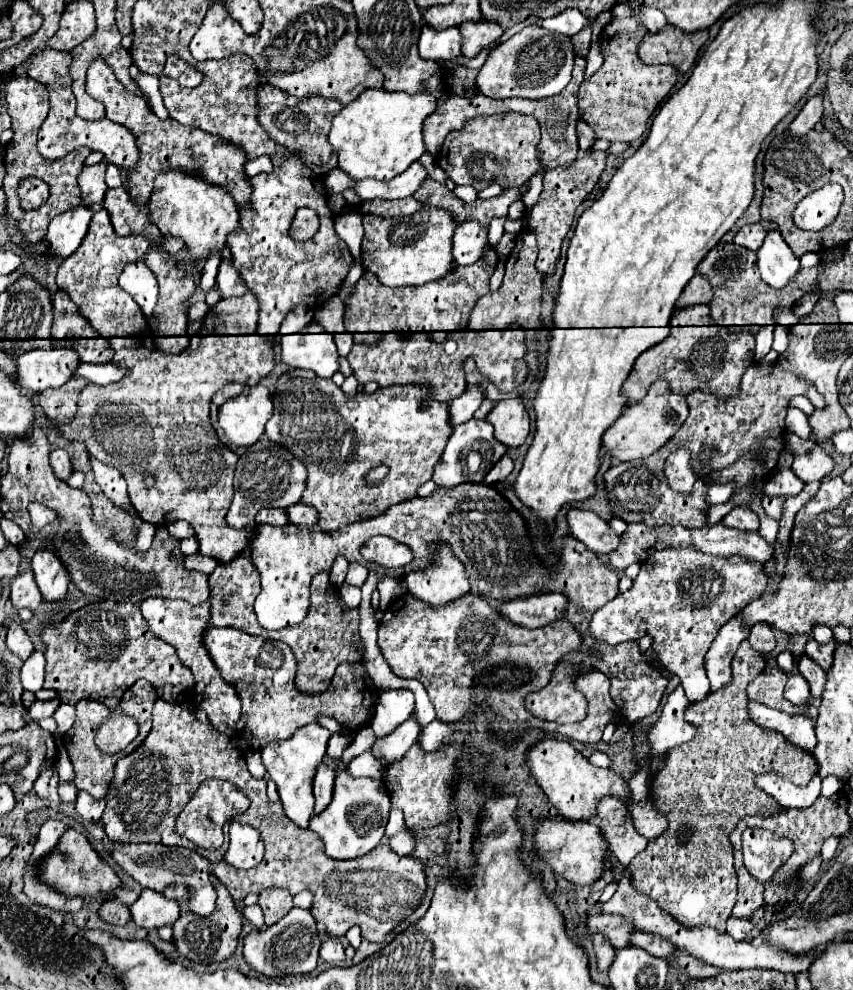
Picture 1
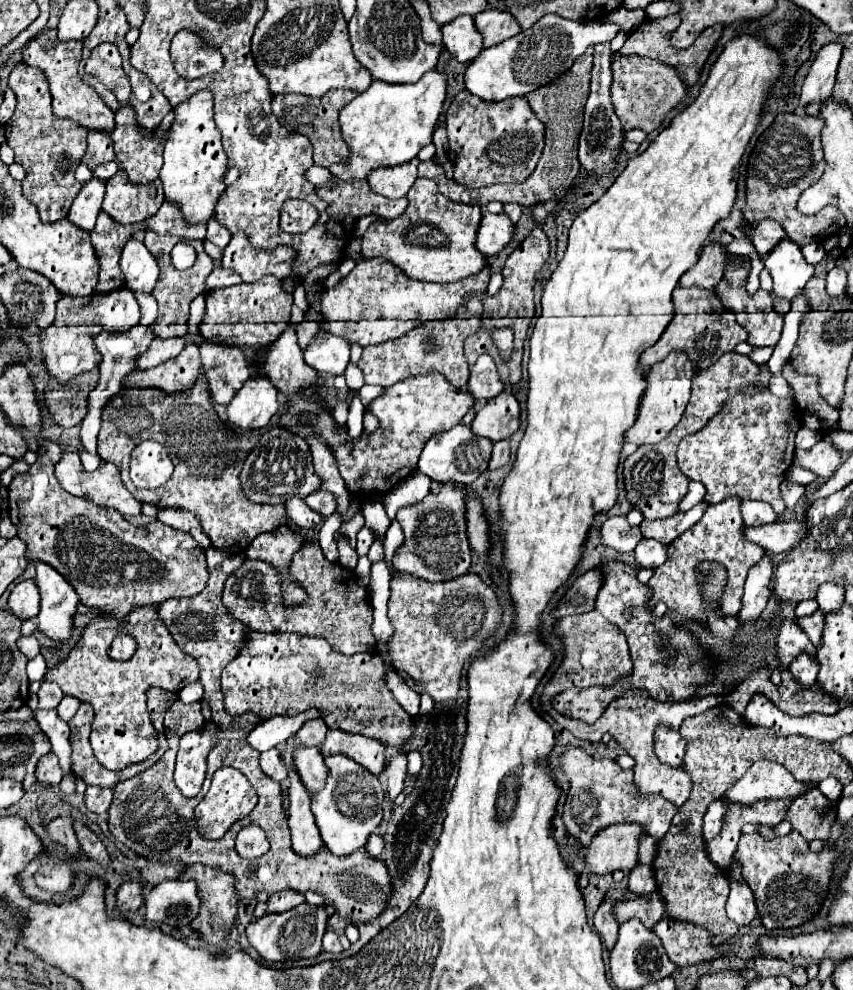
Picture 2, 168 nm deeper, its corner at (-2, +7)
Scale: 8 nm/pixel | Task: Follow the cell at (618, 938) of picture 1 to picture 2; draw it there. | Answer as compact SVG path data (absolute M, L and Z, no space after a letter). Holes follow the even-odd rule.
M654 891L650 895L638 897L638 899L626 899L626 901L618 903L614 913L616 913L618 923L624 923L624 921L636 917L642 923L646 923L646 929L654 929L654 925L666 915L666 903L664 903L662 895L658 891Z

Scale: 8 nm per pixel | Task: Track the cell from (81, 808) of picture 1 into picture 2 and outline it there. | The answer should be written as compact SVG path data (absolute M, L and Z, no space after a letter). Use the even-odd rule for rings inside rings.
M88 787L84 797L86 797L86 807L100 815L100 813L108 813L114 799L114 791L102 787Z

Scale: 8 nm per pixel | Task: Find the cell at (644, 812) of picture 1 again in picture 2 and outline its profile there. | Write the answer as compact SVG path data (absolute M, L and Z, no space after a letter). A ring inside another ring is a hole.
M568 749L562 755L562 771L570 781L570 791L564 803L564 825L572 839L590 845L592 837L616 823L638 823L656 841L660 841L672 823L678 807L660 795L642 795L634 785L634 771L622 769L614 759L594 759L584 749Z

